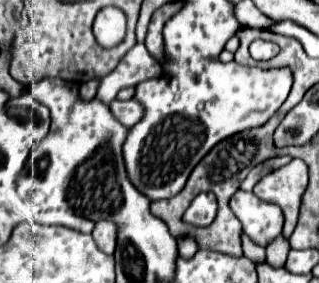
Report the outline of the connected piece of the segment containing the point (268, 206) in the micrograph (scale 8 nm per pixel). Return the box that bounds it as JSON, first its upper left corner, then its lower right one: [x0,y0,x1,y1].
[230,191,282,247]

